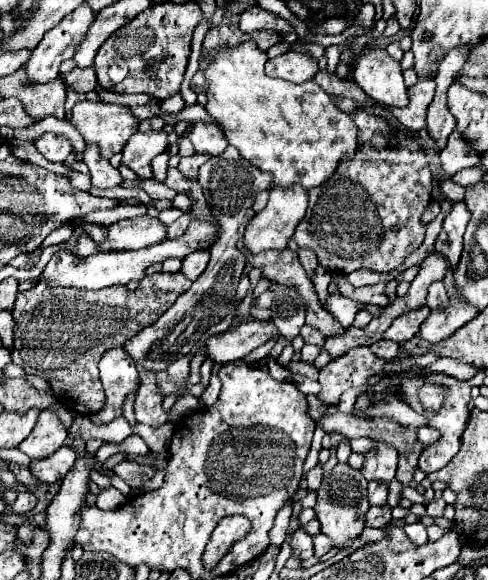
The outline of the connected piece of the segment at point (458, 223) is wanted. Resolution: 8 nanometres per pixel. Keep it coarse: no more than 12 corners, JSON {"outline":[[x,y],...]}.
{"outline":[[454,203],[436,239],[436,251],[452,271],[460,261],[462,235],[470,215]]}

